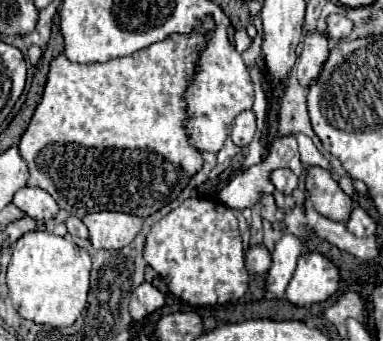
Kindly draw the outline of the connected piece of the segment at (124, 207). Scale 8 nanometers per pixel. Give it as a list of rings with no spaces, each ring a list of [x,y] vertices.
[[[206,18],[196,34],[174,34],[142,52],[126,58],[114,58],[104,64],[72,64],[64,54],[54,58],[44,96],[18,146],[30,172],[28,186],[44,188],[62,210],[78,218],[102,210],[116,210],[146,218],[170,204],[188,180],[202,168],[202,154],[194,150],[186,138],[186,110],[182,98],[196,60],[196,50],[204,46],[204,30],[212,28],[214,22]]]

